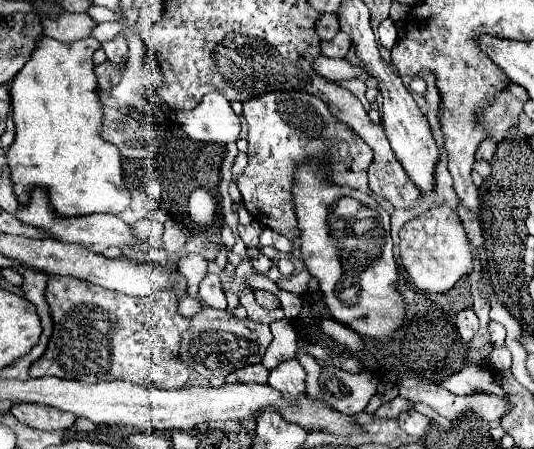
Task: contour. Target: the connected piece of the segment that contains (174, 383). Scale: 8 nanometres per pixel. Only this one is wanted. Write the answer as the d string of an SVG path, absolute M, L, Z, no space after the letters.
M50 277L48 287L46 287L46 303L50 305L50 315L52 315L54 331L52 331L52 337L50 337L50 343L48 343L44 355L38 361L34 361L34 365L30 367L30 377L52 375L52 377L60 377L60 379L78 379L78 381L88 381L88 383L124 379L124 381L130 381L130 383L146 385L144 387L160 387L162 391L176 391L180 387L182 387L181 389L184 389L184 387L193 387L187 385L188 379L190 379L190 371L180 361L180 339L182 339L182 333L190 327L190 319L178 315L178 309L176 309L178 307L178 299L172 295L170 289L158 291L156 295L148 295L148 297L134 297L134 295L124 295L124 293L118 293L118 291L108 291L104 287L96 287L92 283L86 283L86 281L76 281L74 277Z

